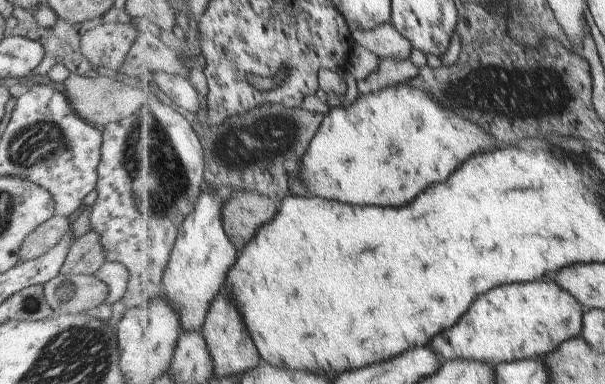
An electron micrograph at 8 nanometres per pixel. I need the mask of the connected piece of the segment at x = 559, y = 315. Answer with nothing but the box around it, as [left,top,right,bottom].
[433,281,584,366]

